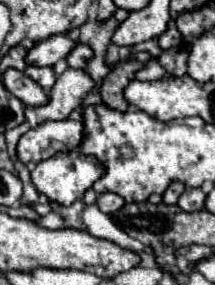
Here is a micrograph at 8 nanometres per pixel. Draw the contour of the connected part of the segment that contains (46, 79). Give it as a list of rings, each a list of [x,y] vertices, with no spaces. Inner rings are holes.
[[[28,65],[24,69],[24,73],[28,77],[32,77],[36,83],[40,83],[46,91],[52,89],[52,85],[56,83],[56,77],[54,77],[54,69],[52,67],[36,67],[36,65]]]

